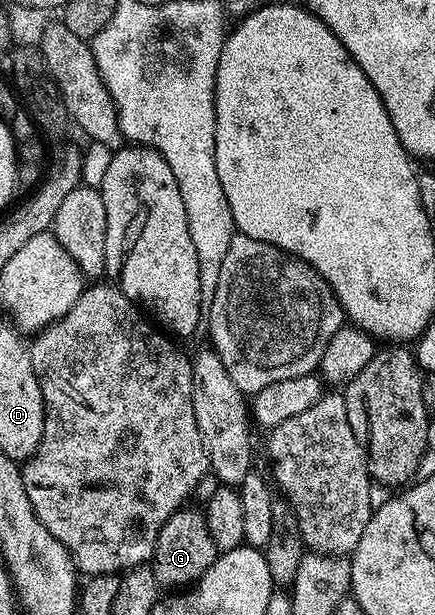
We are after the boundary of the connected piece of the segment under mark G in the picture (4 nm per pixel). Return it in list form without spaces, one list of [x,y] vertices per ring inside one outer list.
[[[182,506],[178,508],[175,514],[171,514],[171,518],[167,518],[167,522],[163,522],[163,530],[159,530],[159,538],[155,541],[155,550],[151,557],[151,569],[155,576],[155,582],[158,583],[161,590],[188,589],[196,584],[199,577],[217,561],[219,553],[211,538],[211,530],[207,530],[204,511],[197,509],[196,512],[195,509],[189,507]]]

